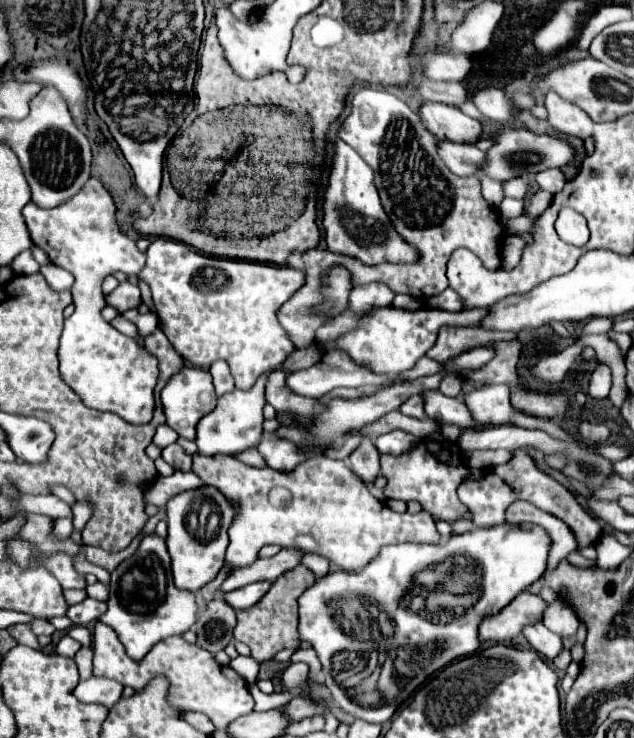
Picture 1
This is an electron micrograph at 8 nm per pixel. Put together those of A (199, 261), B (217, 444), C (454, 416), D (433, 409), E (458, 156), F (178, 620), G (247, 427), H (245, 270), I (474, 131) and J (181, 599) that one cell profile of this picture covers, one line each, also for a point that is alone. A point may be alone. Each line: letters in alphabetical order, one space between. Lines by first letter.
A H
B G
C D
E
F J
I

